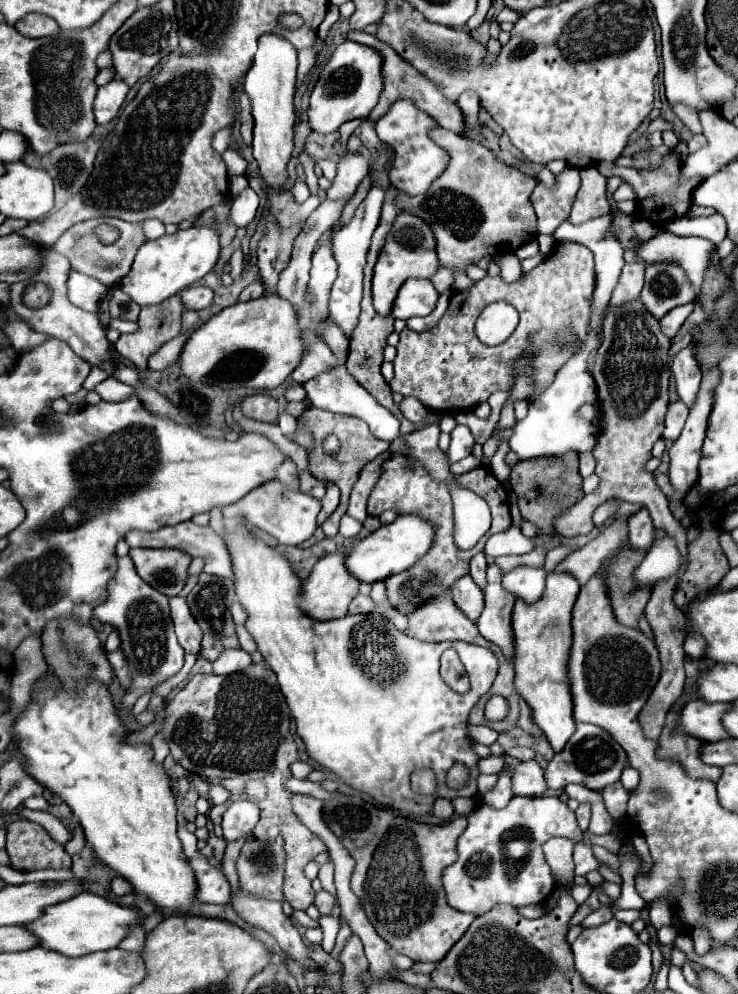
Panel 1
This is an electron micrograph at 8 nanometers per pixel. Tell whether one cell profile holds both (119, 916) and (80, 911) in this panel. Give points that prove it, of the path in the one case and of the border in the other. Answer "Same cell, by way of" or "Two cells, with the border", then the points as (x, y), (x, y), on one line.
Same cell, by way of (100, 909)

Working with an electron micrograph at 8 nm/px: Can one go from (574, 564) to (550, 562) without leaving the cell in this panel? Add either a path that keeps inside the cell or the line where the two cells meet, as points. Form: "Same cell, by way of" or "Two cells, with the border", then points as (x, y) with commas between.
Two cells, with the border (555, 570), (555, 567), (565, 557), (568, 557), (576, 550)

